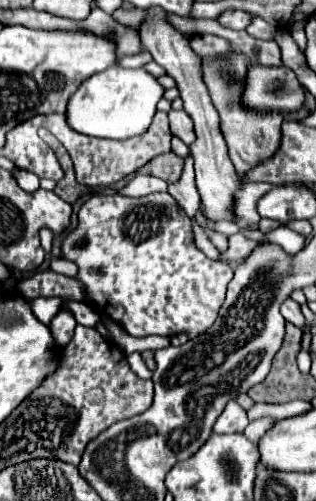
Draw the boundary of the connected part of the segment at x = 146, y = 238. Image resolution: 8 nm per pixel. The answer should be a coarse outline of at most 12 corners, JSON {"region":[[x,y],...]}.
{"region":[[170,193],[96,195],[64,235],[82,301],[134,337],[206,333],[234,275]]}

